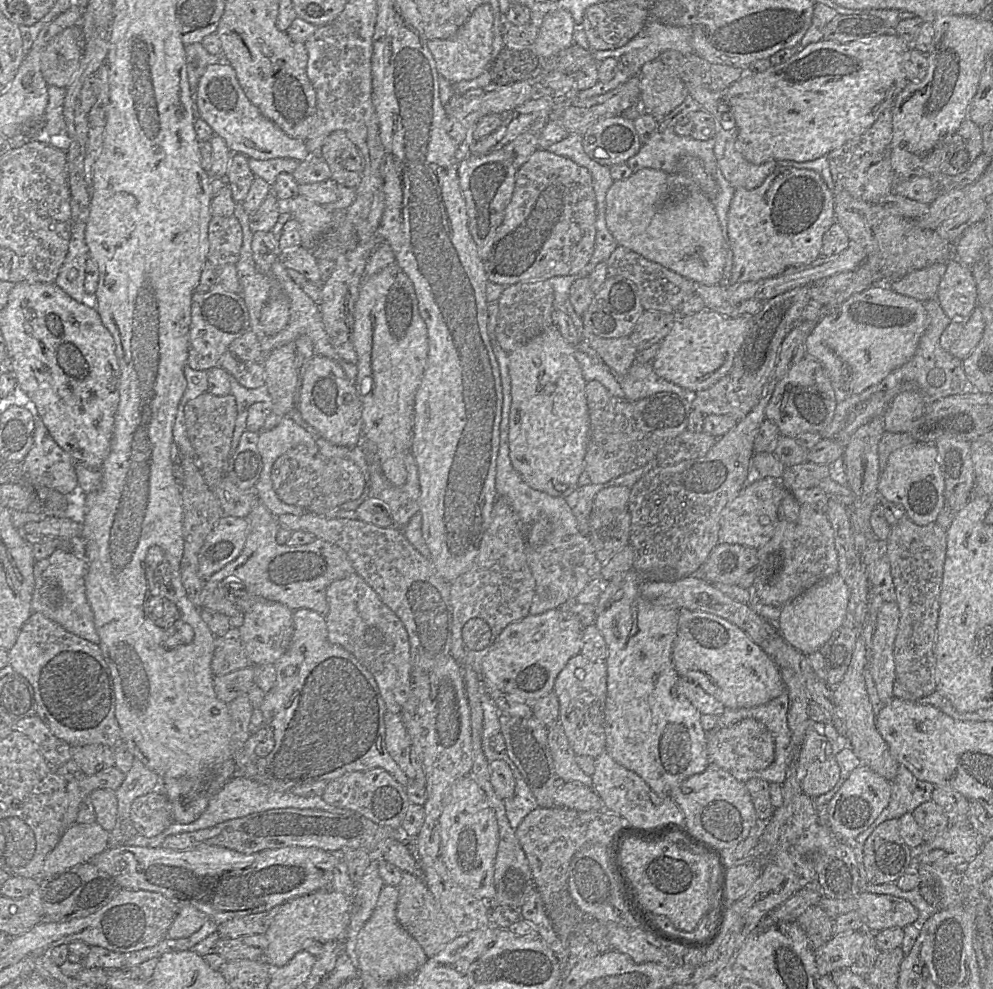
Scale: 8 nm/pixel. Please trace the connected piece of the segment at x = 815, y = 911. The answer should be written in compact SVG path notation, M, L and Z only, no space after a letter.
M819 905L807 908L796 922L805 932L812 949L819 948L834 935L833 919Z

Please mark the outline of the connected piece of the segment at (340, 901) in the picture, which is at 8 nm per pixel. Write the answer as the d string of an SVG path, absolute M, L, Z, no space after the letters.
M330 888L299 896L284 903L279 906L278 914L265 932L268 946L264 952L264 959L268 964L281 967L303 950L307 940L312 939L321 943L342 941L353 910L353 899Z

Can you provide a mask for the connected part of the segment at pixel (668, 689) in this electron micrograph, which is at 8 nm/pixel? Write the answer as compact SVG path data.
M634 568L619 573L607 581L604 585L596 604L595 622L607 645L607 695L604 709L604 730L606 736L606 751L618 764L639 775L649 787L660 796L670 797L673 788L679 786L684 780L692 775L702 773L710 763L707 753L707 732L703 729L700 718L701 713L689 702L689 700L678 690L678 673L675 670L672 651L677 636L679 609L667 608L657 605L641 596L639 587L647 578Z

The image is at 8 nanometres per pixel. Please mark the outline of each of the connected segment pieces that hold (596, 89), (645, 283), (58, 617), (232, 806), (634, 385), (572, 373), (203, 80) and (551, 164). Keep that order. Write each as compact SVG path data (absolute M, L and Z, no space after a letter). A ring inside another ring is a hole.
M648 18L642 31L629 41L624 46L614 50L598 50L593 51L597 62L607 58L614 58L617 60L617 73L607 82L598 81L594 86L586 90L575 91L579 98L589 98L604 94L612 89L615 89L620 84L627 82L630 78L637 76L641 68L648 62L657 60L658 57L667 50L675 50L682 54L692 54L692 27L691 26L666 26L659 20Z
M618 246L606 260L606 268L608 276L622 276L630 281L632 281L638 289L641 304L643 308L647 311L662 311L666 313L675 313L677 314L679 306L682 302L687 299L688 297L692 296L695 293L695 286L696 285L703 285L703 284L696 284L692 280L689 280L667 268L664 266L647 260L643 256L635 253L625 247Z
M58 548L49 557L35 562L31 609L32 612L42 613L67 632L98 644L100 638L95 630L93 612L85 594L86 572L85 559L78 553L63 548Z
M235 775L231 778L225 786L214 795L206 810L200 815L199 818L190 822L188 824L181 824L173 822L168 828L166 828L160 834L154 837L144 837L141 835L135 835L126 842L126 846L138 846L146 848L157 848L161 847L164 840L171 835L195 832L197 830L202 830L206 828L213 827L217 824L223 823L225 821L247 816L252 813L259 813L266 810L272 809L286 809L286 808L296 808L296 809L316 809L323 810L333 813L347 812L348 809L341 809L334 807L326 803L320 796L299 796L291 791L279 791L274 790L266 785L260 784L251 779L242 777L241 775Z
M634 361L628 372L617 378L625 398L633 401L663 391L675 393L686 399L689 399L689 393L697 393L661 378L654 372L652 363Z
M551 325L545 328L539 335L529 340L520 348L508 354L508 367L511 379L511 407L509 413L509 457L512 466L520 475L522 480L530 487L546 492L552 496L560 496L565 498L572 493L578 486L578 479L584 472L584 457L587 450L588 434L589 434L589 412L585 393L586 380L583 377L579 363L577 362L574 352L575 347L571 345L561 335L560 331Z
M228 63L212 64L206 68L198 82L195 104L198 117L226 142L232 154L243 154L256 160L291 158L299 162L312 154L305 141L289 137L273 121L261 114L245 95L235 70Z
M537 148L516 171L515 185L503 220L496 230L484 270L488 282L509 286L577 274L589 262L596 236L596 199L590 172L572 160Z

